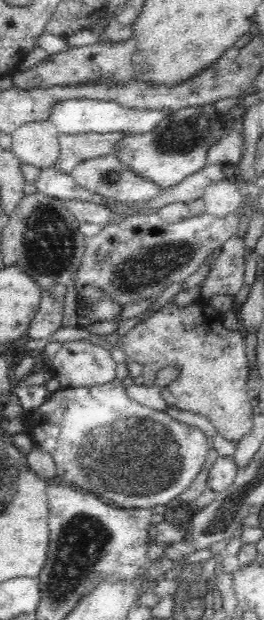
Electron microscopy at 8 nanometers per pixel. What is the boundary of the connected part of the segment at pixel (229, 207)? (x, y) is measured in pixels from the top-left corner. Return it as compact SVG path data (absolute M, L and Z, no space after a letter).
M222 179L205 187L202 201L205 203L205 212L215 217L227 217L234 214L242 203L242 195L235 182Z

